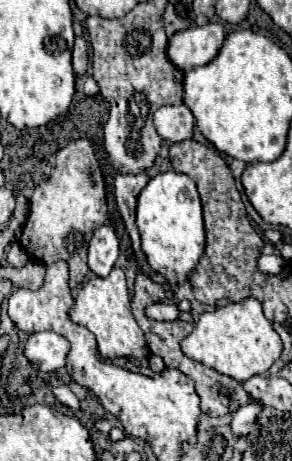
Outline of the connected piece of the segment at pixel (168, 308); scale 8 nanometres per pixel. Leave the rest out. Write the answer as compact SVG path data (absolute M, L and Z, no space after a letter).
M154 303L146 309L146 315L156 321L174 321L178 319L180 311L178 311L178 305L174 303Z

